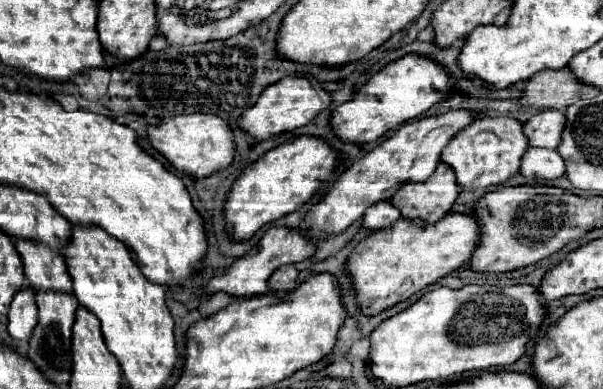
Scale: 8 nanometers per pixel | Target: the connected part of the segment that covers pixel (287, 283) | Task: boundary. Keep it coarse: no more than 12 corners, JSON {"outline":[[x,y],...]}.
{"outline":[[282,266],[270,276],[270,290],[294,290],[296,266]]}

